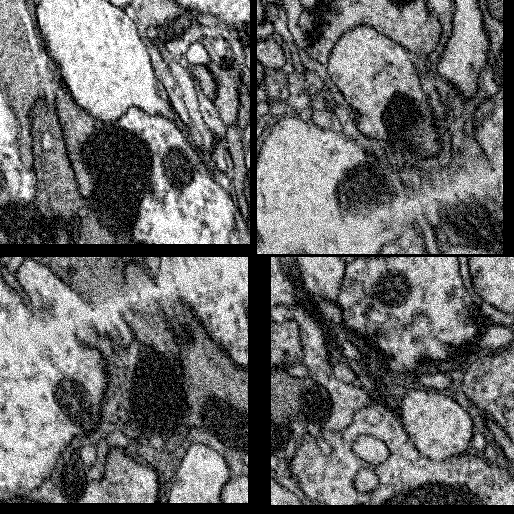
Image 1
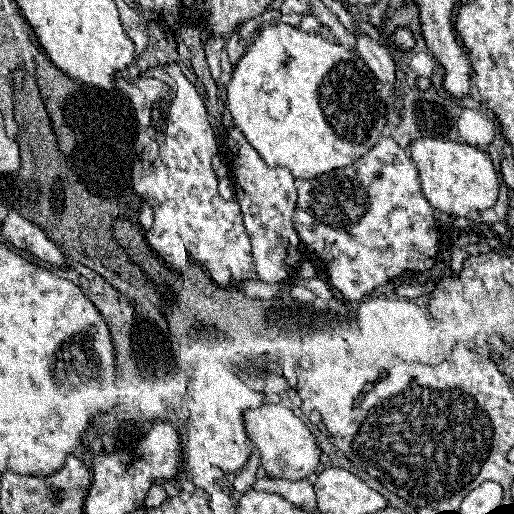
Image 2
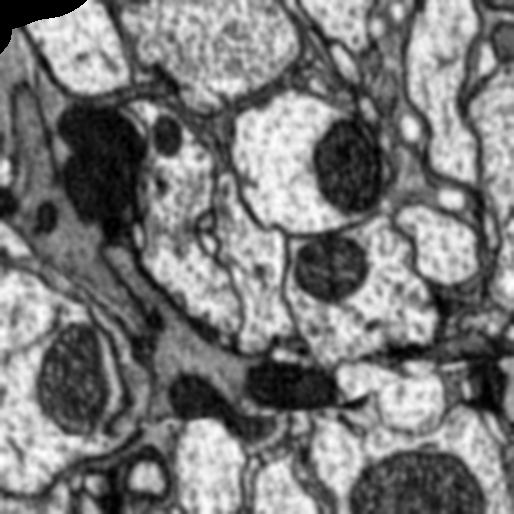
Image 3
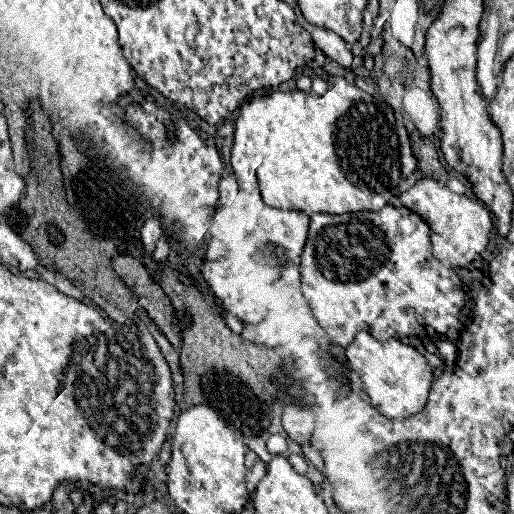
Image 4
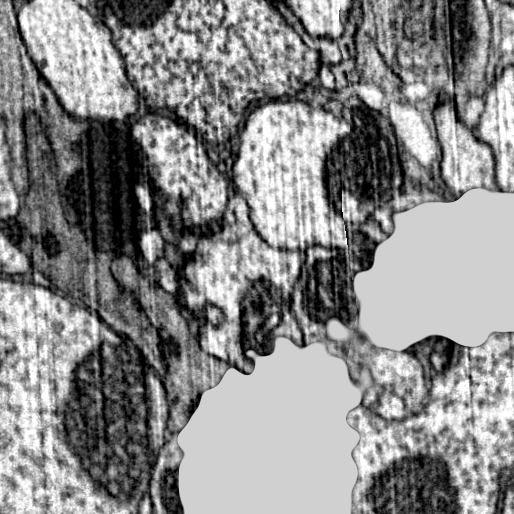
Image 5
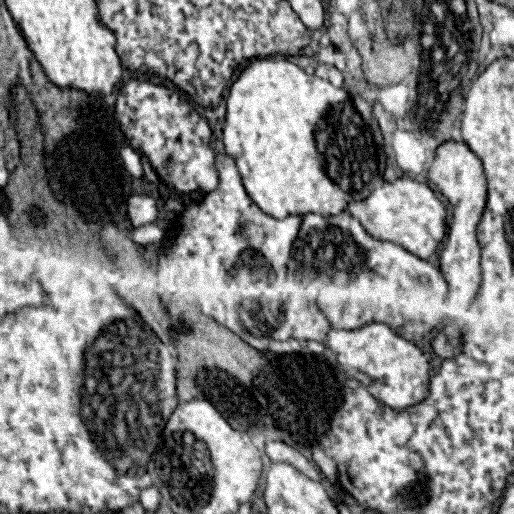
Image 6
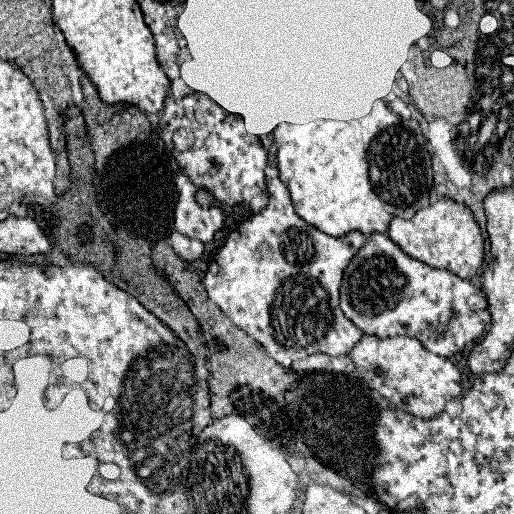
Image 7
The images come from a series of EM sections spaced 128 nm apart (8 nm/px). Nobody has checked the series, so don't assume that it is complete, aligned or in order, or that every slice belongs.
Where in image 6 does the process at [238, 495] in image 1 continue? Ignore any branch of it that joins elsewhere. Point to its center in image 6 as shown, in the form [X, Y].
[296, 504]

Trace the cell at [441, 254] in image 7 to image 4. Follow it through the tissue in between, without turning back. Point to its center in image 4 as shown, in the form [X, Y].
[461, 228]

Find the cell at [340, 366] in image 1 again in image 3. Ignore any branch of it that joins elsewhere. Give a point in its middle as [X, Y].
[283, 356]

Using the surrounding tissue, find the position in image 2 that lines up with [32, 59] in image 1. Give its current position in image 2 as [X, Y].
[8, 25]

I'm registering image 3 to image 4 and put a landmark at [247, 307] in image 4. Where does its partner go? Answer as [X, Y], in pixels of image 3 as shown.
[218, 315]

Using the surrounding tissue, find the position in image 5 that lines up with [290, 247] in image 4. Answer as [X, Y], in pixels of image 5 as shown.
[281, 285]

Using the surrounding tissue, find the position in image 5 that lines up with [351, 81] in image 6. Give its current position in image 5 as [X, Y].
[366, 88]

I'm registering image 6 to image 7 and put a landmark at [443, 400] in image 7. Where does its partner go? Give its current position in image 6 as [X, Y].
[411, 381]

